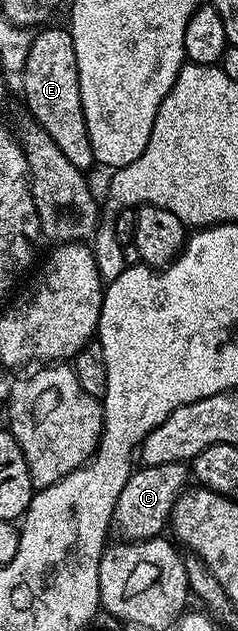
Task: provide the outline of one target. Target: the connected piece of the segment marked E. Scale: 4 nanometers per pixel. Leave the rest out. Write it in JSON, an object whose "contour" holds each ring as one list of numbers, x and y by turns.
{"contour":[[53,26,42,27,34,35,31,48,27,50,25,66,19,73,21,88,25,91,25,104,29,107,28,115,51,136,51,142,63,150,63,155,67,162,71,162,71,166,89,170,89,167,94,167,95,161,79,98,75,46,68,27,49,27]]}

